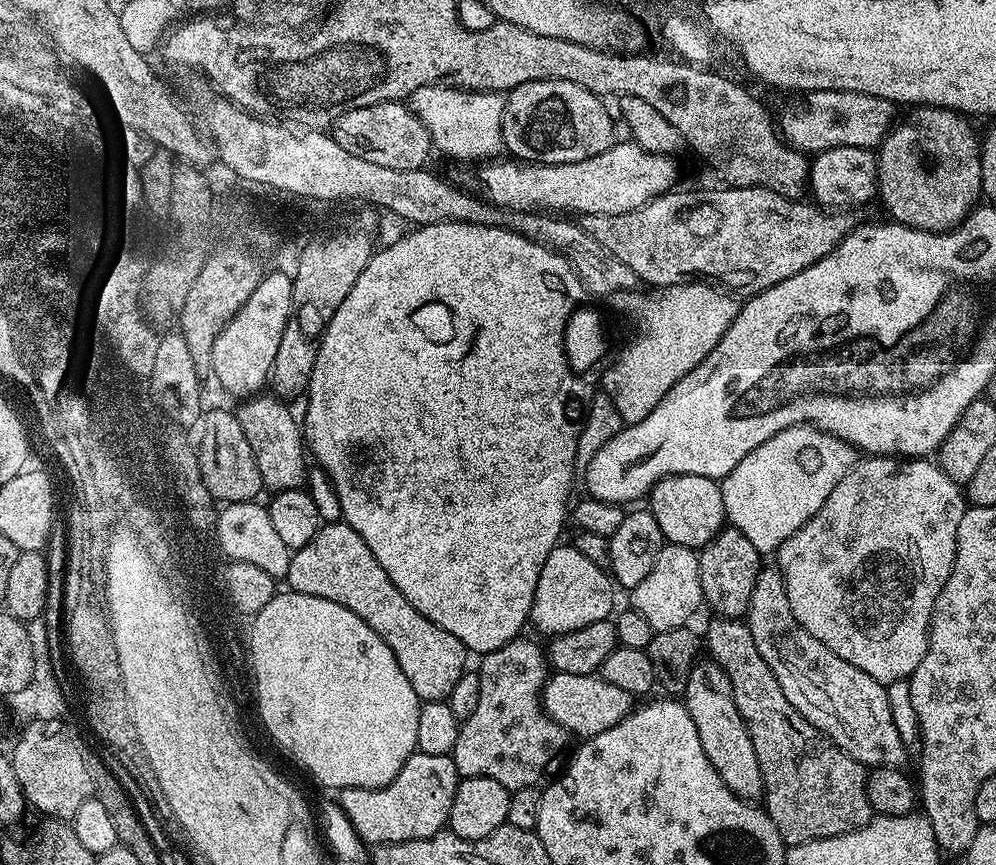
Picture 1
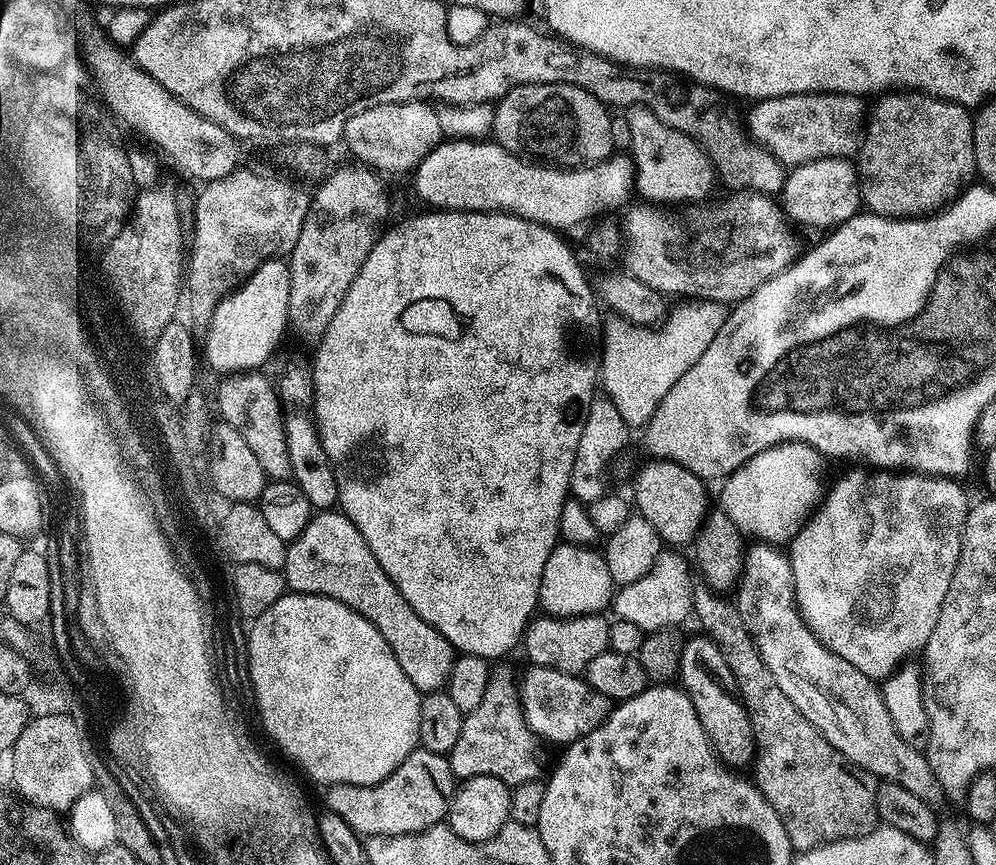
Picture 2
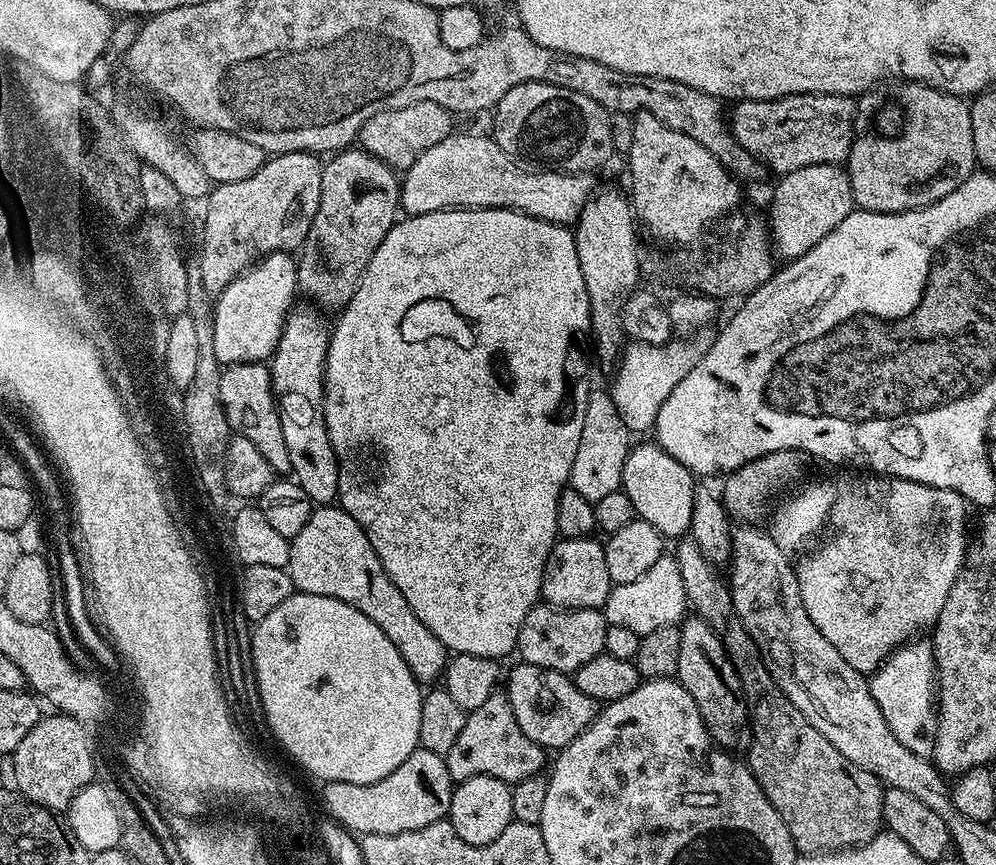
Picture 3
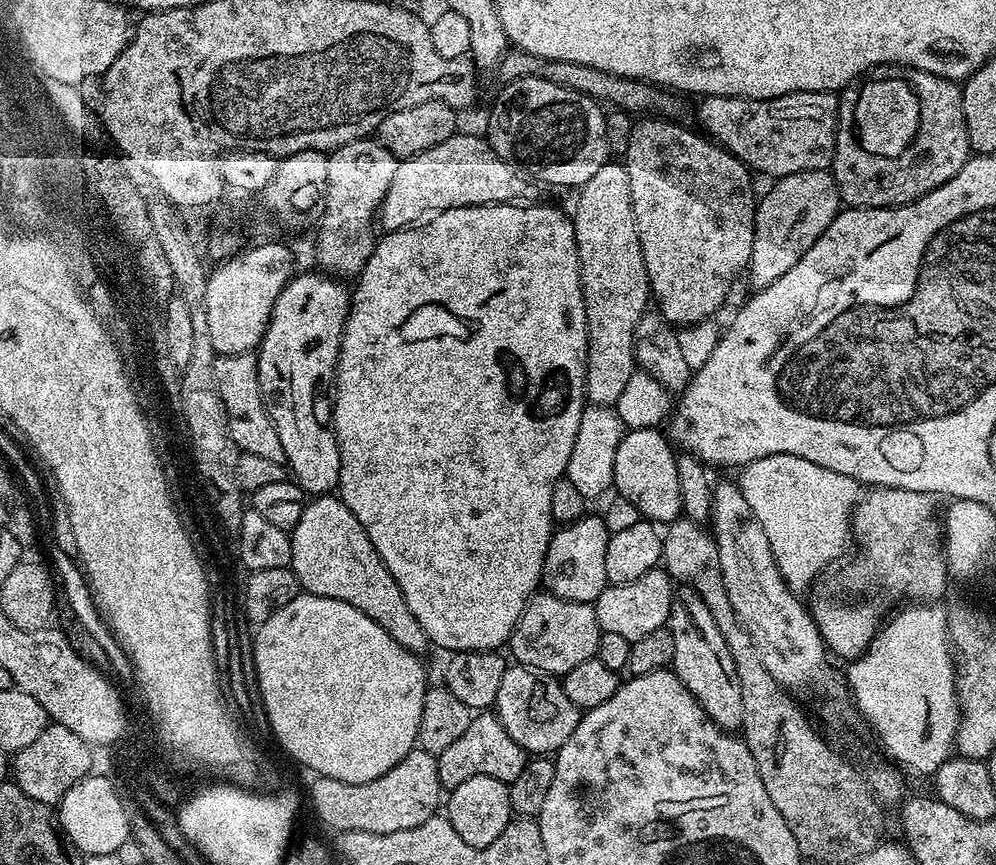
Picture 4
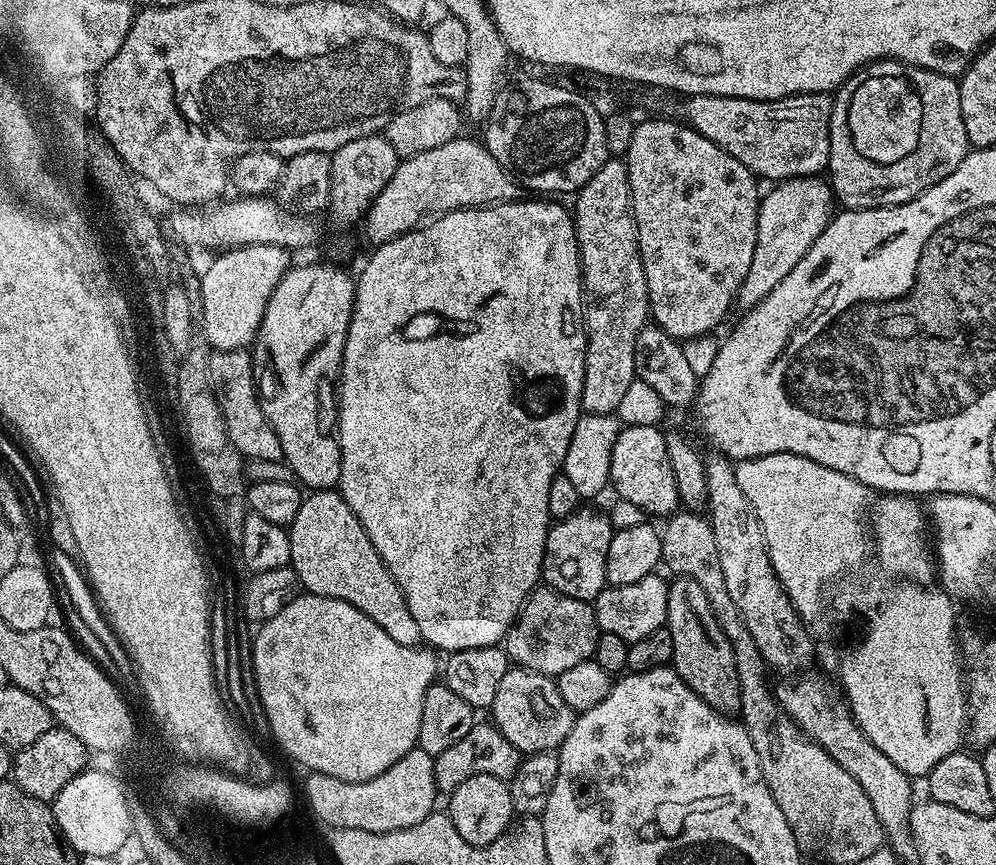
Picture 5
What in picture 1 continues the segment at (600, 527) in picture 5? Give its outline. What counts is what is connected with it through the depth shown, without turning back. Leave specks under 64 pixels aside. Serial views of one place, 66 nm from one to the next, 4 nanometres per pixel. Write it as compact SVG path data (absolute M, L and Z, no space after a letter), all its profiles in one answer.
M561 543L546 558L542 574L538 574L531 627L536 627L538 631L545 632L545 637L551 638L582 630L582 626L590 626L590 622L602 622L609 619L617 607L615 591L614 581L605 569L594 566L594 562L590 562L590 558L586 558L586 554L571 543Z

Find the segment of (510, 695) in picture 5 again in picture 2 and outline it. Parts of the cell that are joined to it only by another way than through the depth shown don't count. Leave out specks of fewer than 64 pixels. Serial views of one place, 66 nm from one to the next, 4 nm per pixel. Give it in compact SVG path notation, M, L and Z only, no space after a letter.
M529 667L529 672L525 674L524 680L519 681L518 691L520 694L520 705L524 710L524 717L528 722L528 728L535 732L541 739L548 738L554 744L567 746L590 734L602 723L609 714L610 701L607 696L601 694L597 688L589 686L587 680L571 672L559 672L553 668Z

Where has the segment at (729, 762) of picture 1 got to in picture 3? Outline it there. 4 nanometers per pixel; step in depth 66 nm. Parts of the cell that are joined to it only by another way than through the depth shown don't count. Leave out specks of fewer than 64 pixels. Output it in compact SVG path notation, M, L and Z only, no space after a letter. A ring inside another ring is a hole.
M692 614L679 625L682 647L678 650L678 670L675 679L694 698L698 714L712 736L713 745L733 754L747 753L752 743L752 721L748 719L748 706L733 686L740 679L714 630L705 620ZM732 684L732 688L730 685Z

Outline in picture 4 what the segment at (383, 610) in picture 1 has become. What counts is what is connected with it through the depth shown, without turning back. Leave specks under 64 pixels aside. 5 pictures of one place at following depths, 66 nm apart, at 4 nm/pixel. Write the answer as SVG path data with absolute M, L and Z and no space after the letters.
M339 495L309 499L302 510L302 518L292 527L290 535L290 567L307 595L334 598L346 602L346 606L354 606L354 610L362 610L366 618L382 626L382 630L386 630L386 634L408 652L424 654L430 648L426 630L422 630L410 606L406 606L398 582L394 582L390 570L386 570L378 550L374 550L374 542L370 542L366 530L362 530L362 522L350 514Z

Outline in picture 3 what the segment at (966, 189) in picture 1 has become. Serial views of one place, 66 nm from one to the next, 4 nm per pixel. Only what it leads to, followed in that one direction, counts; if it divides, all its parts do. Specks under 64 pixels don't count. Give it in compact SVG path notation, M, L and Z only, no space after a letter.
M918 80L888 83L859 97L858 131L846 161L855 207L866 212L925 208L955 192L978 168L967 99Z

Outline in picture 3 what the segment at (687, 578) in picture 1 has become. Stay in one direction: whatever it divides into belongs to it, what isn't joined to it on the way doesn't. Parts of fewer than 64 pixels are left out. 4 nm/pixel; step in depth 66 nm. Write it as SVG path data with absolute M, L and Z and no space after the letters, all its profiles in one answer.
M665 554L654 562L654 566L650 566L650 570L646 570L646 574L642 574L642 578L613 584L612 593L606 598L602 611L609 624L626 626L642 637L650 634L650 630L662 630L662 626L679 625L689 608L682 570L678 570L675 555Z

